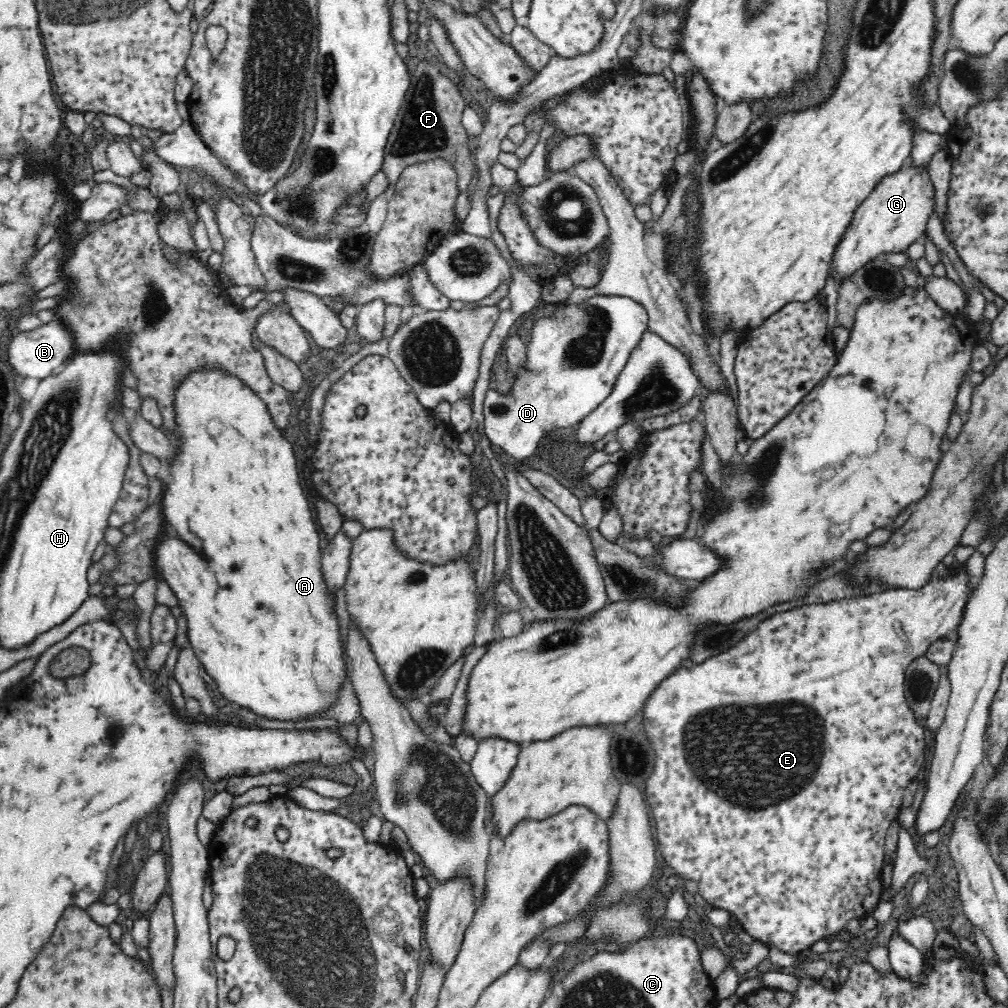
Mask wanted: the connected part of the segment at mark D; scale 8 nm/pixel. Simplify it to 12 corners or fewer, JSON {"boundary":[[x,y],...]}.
{"boundary":[[629,296],[562,301],[532,326],[484,436],[515,460],[610,394],[648,329]]}

